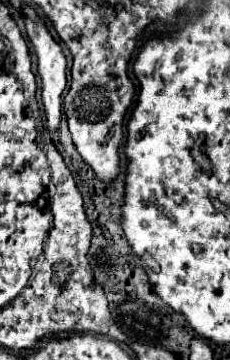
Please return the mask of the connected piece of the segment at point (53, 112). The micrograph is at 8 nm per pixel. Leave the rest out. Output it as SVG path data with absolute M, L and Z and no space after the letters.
M34 19L32 25L28 23L26 31L38 57L38 75L42 79L42 101L46 107L48 129L58 131L62 115L60 95L66 87L66 57L42 19Z

